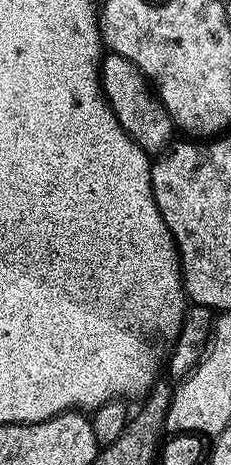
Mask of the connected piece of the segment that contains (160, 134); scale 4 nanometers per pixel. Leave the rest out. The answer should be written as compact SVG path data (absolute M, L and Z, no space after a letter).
M109 52L103 58L101 82L102 90L116 114L116 119L131 138L143 148L145 154L159 156L166 153L174 141L173 134L176 135L177 129L166 106L157 97L156 91L143 71L122 54Z

